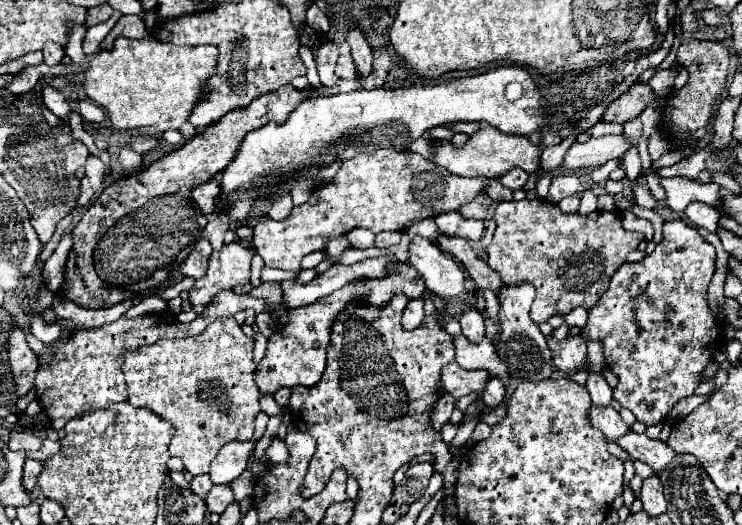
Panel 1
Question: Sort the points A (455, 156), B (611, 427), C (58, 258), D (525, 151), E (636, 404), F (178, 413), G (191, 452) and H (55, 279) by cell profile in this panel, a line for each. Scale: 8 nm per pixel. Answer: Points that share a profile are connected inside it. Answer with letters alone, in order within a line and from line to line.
A D
B
C H
E
F G

